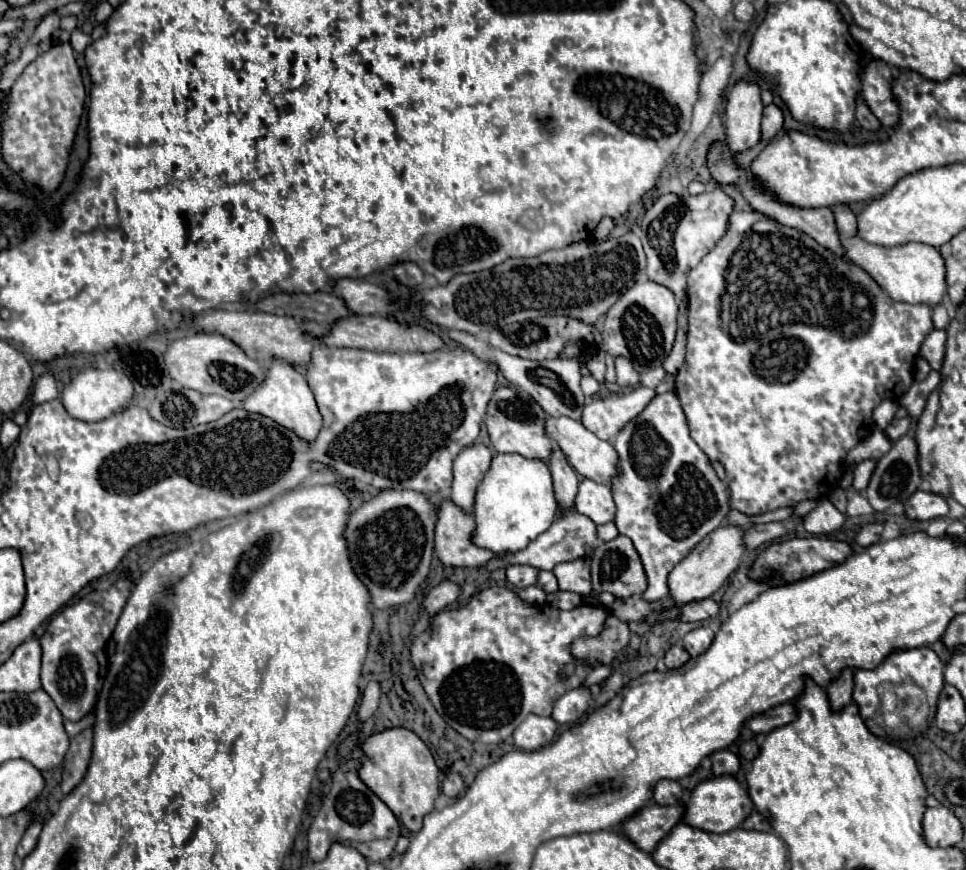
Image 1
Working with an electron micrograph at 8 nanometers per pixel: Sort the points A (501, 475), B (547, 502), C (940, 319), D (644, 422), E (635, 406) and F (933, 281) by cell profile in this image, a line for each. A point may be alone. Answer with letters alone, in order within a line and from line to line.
A B
C
D
E
F

